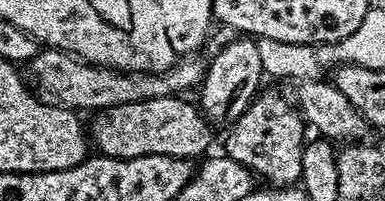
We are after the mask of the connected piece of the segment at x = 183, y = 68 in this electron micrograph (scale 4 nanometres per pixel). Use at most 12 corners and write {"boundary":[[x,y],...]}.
{"boundary":[[43,47],[32,84],[74,111],[188,94],[206,62],[185,55],[162,73],[126,73]]}

